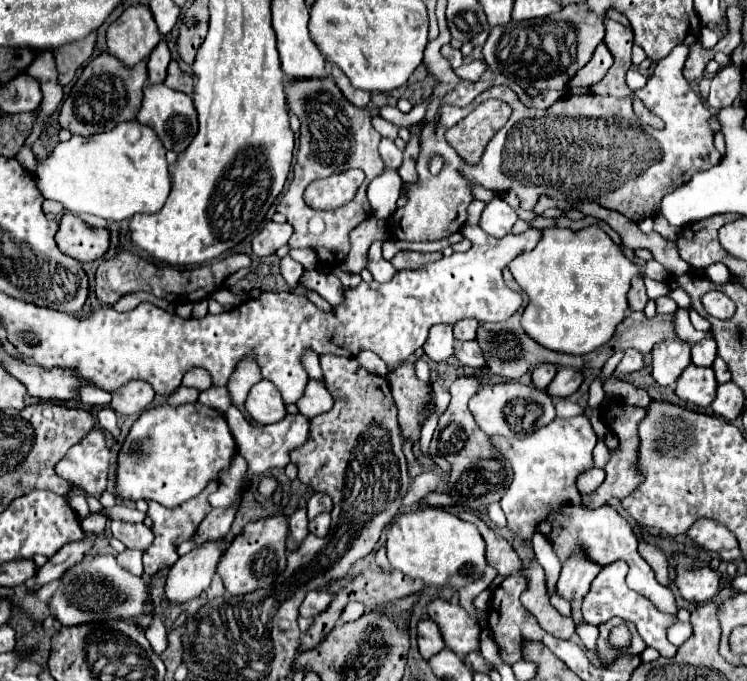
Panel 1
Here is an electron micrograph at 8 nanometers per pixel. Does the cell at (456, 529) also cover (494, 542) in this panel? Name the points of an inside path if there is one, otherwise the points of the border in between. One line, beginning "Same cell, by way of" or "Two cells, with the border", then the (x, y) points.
Two cells, with the border (458, 513), (462, 520), (475, 524), (478, 532), (485, 540), (486, 560), (488, 560), (489, 567)

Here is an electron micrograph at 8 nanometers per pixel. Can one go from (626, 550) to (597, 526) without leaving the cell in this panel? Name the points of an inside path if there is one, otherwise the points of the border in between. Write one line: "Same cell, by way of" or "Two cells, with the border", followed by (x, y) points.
Same cell, by way of (620, 550), (613, 536)

